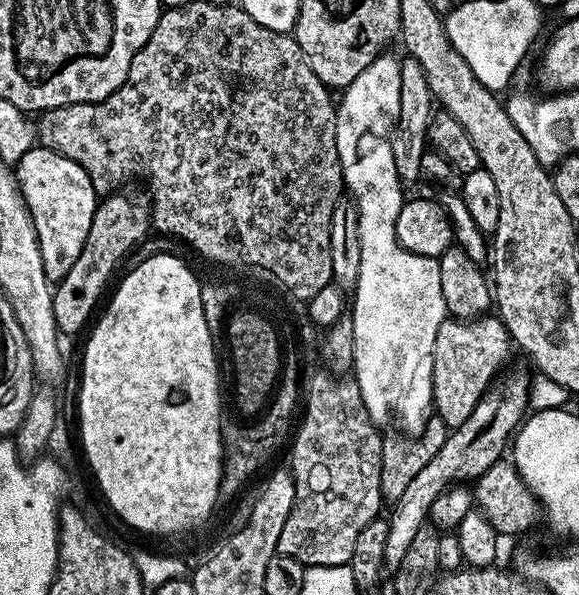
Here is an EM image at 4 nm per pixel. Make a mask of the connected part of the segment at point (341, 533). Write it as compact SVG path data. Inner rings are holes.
M329 371L321 372L312 374L304 381L306 414L302 417L298 434L297 429L293 434L292 476L297 500L278 540L278 553L283 557L295 557L303 567L349 565L356 547L356 535L360 535L360 531L364 531L364 527L368 527L368 523L379 516L378 508L384 505L380 487L383 434L378 434L381 433L379 426L374 424L364 407L358 382L353 379L342 381L346 379L339 379Z

